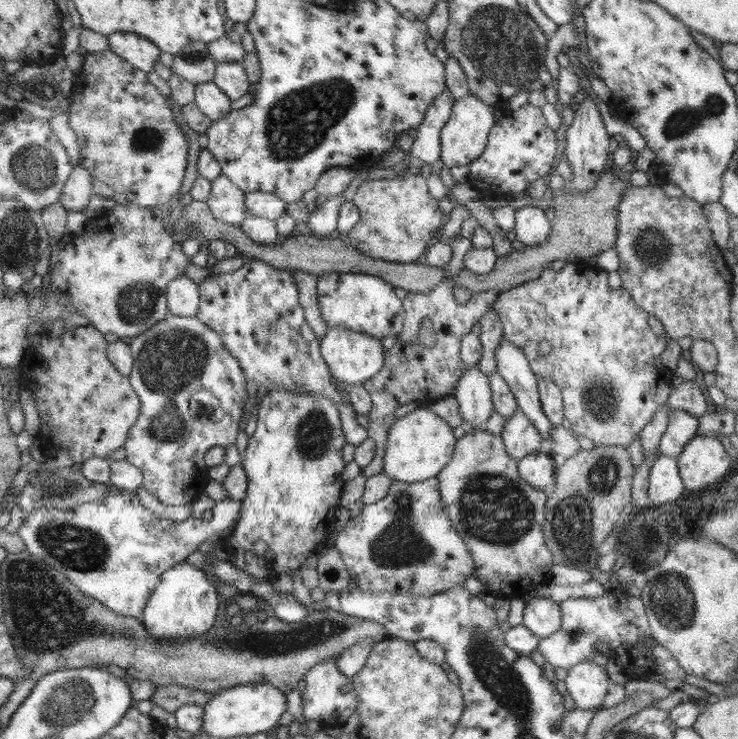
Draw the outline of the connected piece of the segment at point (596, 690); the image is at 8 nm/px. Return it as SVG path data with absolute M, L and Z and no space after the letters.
M590 661L582 662L570 668L565 685L575 706L582 710L599 708L608 692L610 680L606 667L597 666Z

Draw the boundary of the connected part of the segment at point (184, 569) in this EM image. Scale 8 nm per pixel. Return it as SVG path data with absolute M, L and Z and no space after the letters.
M180 562L167 569L150 596L142 622L147 634L156 640L187 640L208 632L221 617L221 598L203 570Z

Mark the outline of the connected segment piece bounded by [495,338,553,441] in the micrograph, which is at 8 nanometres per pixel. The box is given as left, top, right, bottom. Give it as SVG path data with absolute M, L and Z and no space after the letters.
M502 338L495 350L495 361L497 373L514 394L517 410L521 410L527 420L534 424L543 441L549 440L553 424L542 410L537 391L538 379L525 354L515 344Z

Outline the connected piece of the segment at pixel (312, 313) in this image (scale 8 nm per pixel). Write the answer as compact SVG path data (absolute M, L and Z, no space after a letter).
M290 271L298 287L298 300L304 311L306 323L312 328L318 340L329 329L326 321L322 319L322 313L317 299L317 276L309 272Z

